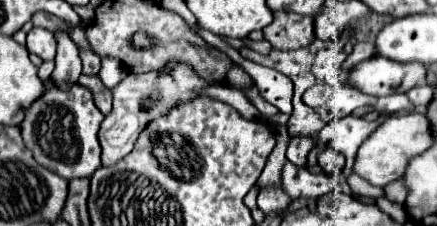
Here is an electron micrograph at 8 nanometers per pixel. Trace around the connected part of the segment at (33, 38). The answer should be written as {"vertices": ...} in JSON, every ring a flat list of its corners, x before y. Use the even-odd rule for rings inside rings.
{"vertices":[[32,28,28,32,28,52,40,56,42,60,54,60,56,56,56,38,52,32,46,32,44,28]]}

